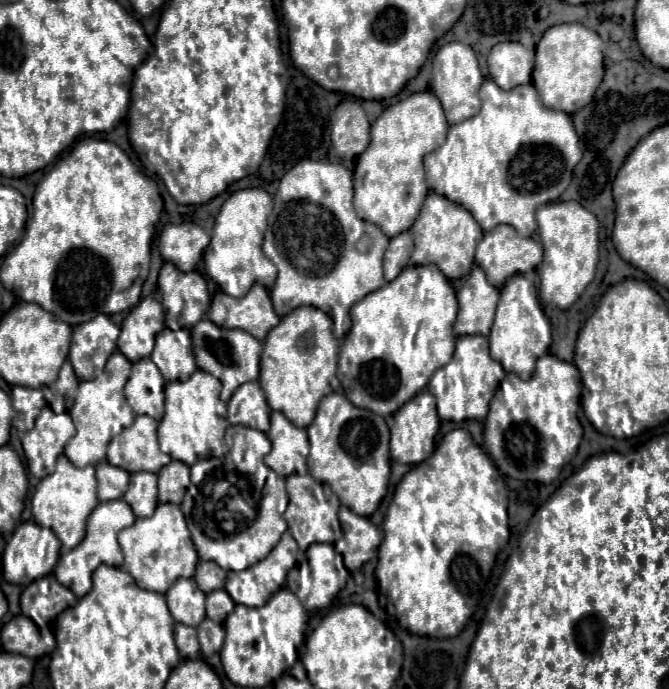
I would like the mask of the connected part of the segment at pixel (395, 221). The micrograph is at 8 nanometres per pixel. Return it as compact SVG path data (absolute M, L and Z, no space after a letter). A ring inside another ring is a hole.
M432 91L412 93L408 99L384 109L384 113L374 121L370 129L370 145L358 157L356 169L354 169L354 209L358 217L378 225L388 237L394 237L400 231L410 229L428 193L422 157L424 153L440 147L440 143L444 143L446 133L448 133L448 121L444 117L440 101L436 99L436 95L432 95Z

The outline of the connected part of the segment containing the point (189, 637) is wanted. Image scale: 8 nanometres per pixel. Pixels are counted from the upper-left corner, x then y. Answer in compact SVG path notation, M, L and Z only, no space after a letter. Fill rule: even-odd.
M178 623L174 627L174 639L176 639L176 647L184 659L198 659L200 657L200 643L198 643L194 627Z

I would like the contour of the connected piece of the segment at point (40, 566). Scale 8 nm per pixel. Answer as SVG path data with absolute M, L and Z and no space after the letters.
M24 521L16 527L12 539L8 541L8 545L4 549L4 557L2 557L4 579L10 583L16 583L16 585L30 585L32 581L42 579L52 573L52 569L58 561L58 553L60 553L60 541L50 529L40 527L34 521Z

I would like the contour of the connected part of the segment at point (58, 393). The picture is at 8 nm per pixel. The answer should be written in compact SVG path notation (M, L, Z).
M66 361L60 369L60 375L56 379L56 383L50 387L54 397L56 397L56 403L52 403L52 407L56 411L68 411L76 399L76 389L78 389L78 379L74 375L74 369L72 365Z

